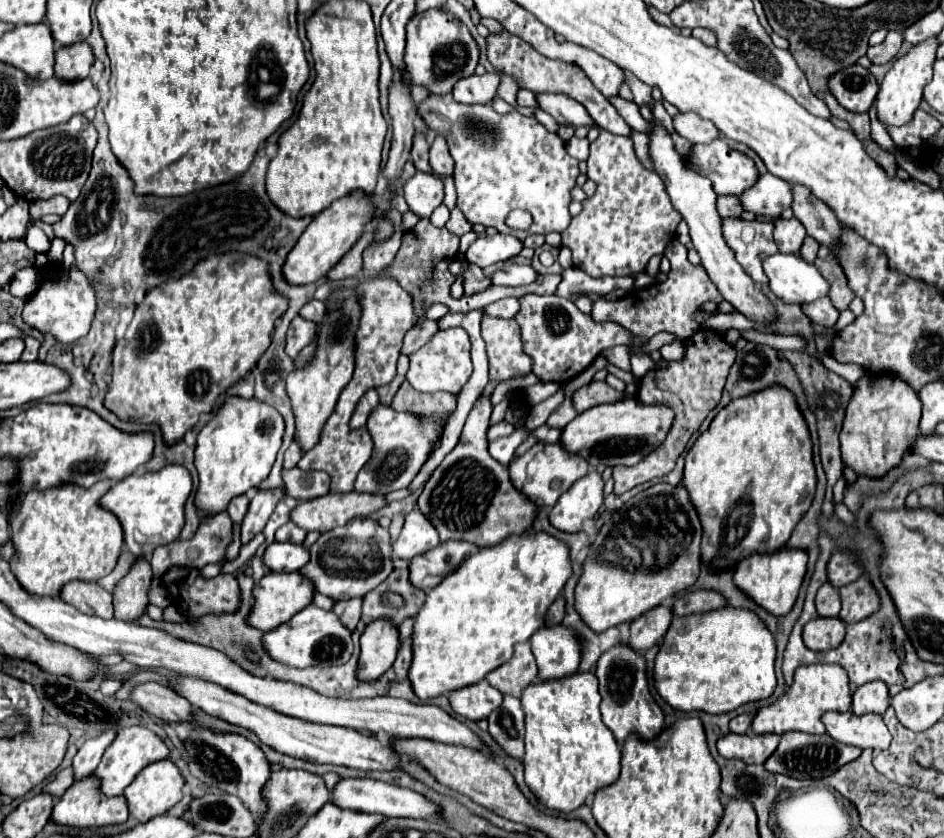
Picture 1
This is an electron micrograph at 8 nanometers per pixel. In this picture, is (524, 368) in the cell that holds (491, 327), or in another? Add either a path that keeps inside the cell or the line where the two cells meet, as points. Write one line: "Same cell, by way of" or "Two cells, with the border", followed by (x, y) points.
Same cell, by way of (501, 345)

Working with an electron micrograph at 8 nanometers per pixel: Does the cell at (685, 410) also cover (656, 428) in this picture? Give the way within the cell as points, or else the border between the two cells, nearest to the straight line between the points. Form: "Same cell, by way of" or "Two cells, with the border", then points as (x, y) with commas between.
Two cells, with the border (639, 464), (650, 453), (655, 452), (666, 440), (675, 421), (675, 413), (667, 405), (646, 405), (646, 403), (642, 403), (637, 398)

